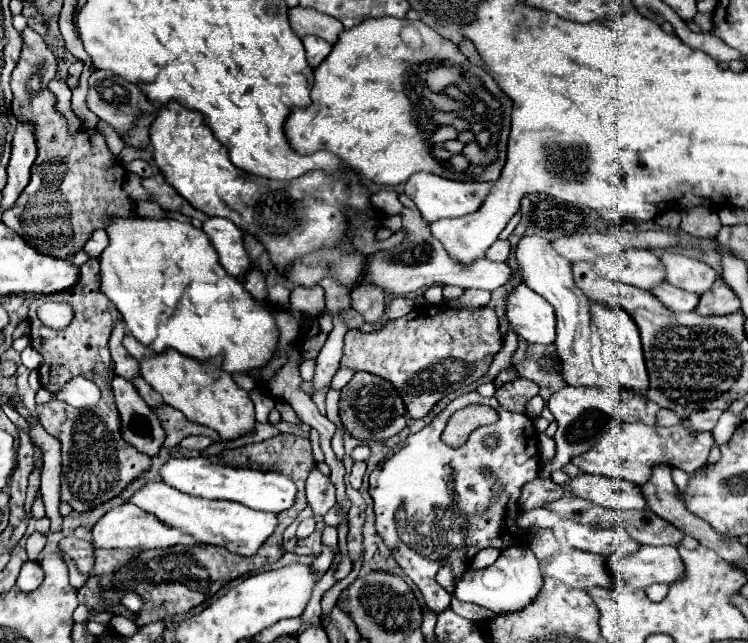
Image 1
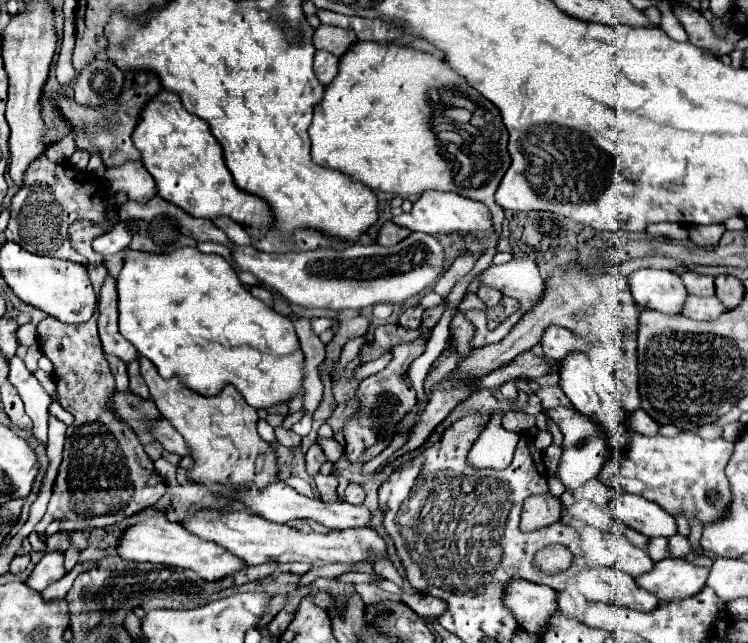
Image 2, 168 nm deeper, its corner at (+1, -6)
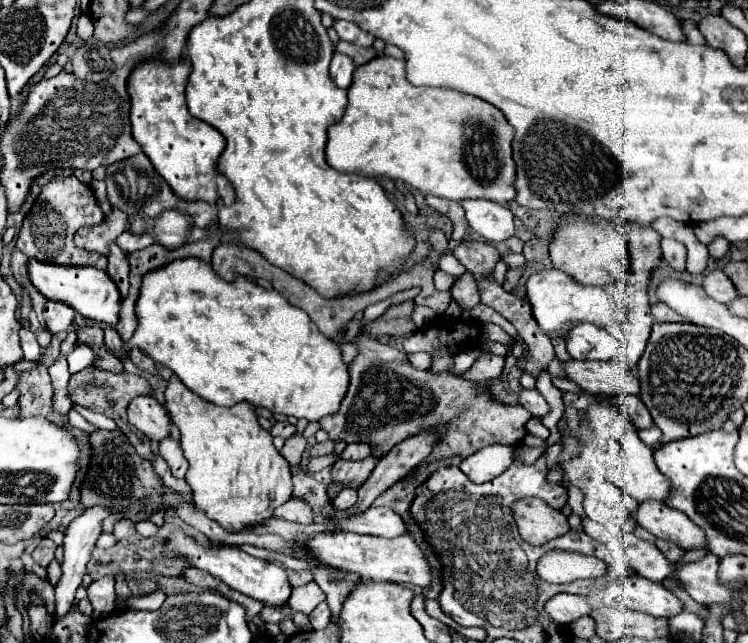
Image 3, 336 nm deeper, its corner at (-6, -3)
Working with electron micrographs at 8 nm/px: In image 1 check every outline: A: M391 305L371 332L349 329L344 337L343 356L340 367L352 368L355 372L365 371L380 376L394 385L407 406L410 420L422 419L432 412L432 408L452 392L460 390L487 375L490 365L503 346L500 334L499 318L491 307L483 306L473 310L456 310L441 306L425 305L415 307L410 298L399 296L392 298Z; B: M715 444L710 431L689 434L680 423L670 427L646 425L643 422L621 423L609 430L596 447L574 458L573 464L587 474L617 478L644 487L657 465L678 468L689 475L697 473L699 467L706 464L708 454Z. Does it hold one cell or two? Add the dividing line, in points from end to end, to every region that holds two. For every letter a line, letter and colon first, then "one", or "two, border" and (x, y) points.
A: two, border (414, 306), (407, 314), (389, 321), (378, 330), (373, 331)
B: one

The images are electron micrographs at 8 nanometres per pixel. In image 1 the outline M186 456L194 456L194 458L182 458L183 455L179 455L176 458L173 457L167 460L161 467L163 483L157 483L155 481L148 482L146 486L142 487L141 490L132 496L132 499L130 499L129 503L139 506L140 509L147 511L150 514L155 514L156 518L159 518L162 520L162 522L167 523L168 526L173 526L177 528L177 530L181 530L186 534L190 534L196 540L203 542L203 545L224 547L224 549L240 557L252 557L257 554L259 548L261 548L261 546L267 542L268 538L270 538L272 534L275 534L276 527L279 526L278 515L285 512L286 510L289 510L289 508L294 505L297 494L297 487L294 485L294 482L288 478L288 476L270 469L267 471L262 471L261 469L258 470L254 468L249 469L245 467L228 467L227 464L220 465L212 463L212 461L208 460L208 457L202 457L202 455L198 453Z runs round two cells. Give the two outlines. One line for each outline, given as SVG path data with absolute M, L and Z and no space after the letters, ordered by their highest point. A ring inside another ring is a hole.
M194 453L192 455L186 455L186 456L194 456L194 458L182 458L183 455L179 455L178 457L173 457L169 460L167 460L163 466L161 467L161 474L163 476L163 483L165 483L167 486L172 486L176 488L176 490L180 490L180 492L185 492L185 494L190 494L192 496L201 497L201 498L208 498L211 500L228 500L233 502L240 502L240 505L246 506L248 509L261 511L261 512L269 512L273 514L279 515L280 513L285 512L286 510L289 510L291 506L294 505L294 502L296 501L296 494L297 494L297 487L294 485L294 482L288 478L288 476L281 474L279 472L273 471L273 470L267 470L262 471L261 469L249 469L245 467L228 467L227 464L215 464L212 463L212 461L208 460L208 457L202 457L202 455L198 453Z
M155 481L148 482L136 492L129 503L139 506L150 514L155 514L156 518L167 523L168 526L190 534L196 540L203 542L203 545L224 547L240 557L252 557L257 554L259 548L272 534L275 534L276 527L279 526L277 514L251 510L240 505L240 502L192 496Z

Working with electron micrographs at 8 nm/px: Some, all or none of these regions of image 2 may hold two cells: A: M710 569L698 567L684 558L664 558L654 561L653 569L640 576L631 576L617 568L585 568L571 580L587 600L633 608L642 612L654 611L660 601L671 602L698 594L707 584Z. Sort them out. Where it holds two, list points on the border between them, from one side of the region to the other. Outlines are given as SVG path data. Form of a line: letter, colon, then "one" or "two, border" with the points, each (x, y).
A: two, border (634, 577), (634, 581), (640, 587), (650, 591), (659, 601)

